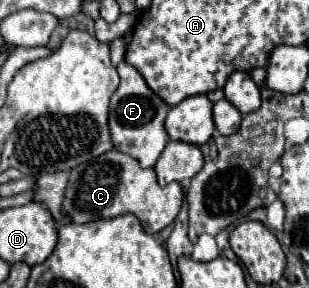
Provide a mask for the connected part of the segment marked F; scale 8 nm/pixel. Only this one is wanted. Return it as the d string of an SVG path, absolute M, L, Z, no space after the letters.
M124 60L118 64L118 74L120 86L110 100L110 120L108 120L114 148L136 158L142 168L152 168L162 150L166 148L166 144L170 142L170 136L164 130L168 104L148 88L140 72L134 66L126 64Z

